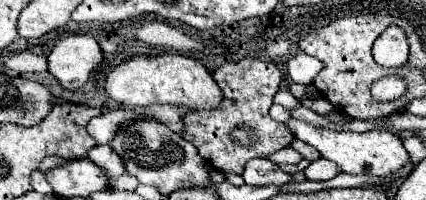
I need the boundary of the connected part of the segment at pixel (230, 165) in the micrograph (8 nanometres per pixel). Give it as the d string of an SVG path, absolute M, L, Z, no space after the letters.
M242 59L236 63L224 63L212 77L224 91L222 107L212 111L188 111L182 117L182 137L194 143L200 155L210 161L214 169L224 175L242 173L246 161L268 157L274 151L290 147L294 135L284 127L284 123L278 123L268 115L272 97L280 89L282 81L282 73L272 61Z

